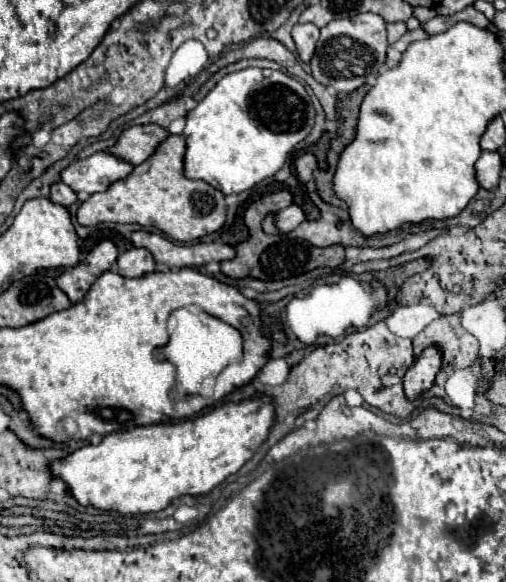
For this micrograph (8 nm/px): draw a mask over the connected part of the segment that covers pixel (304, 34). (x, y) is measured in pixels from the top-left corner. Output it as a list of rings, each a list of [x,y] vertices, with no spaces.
[[[304,23],[304,25],[294,25],[292,29],[292,37],[294,37],[294,43],[296,43],[296,49],[298,49],[298,55],[304,63],[308,63],[314,55],[314,49],[316,49],[316,41],[318,41],[318,27],[312,25],[312,23]]]

